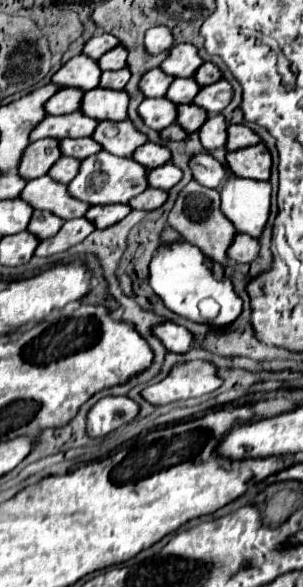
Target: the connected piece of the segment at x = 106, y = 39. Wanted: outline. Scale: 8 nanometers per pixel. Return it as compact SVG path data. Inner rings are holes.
M98 33L94 35L86 45L84 45L84 55L100 59L104 53L108 53L110 49L114 49L116 45L120 45L120 39L108 33Z

